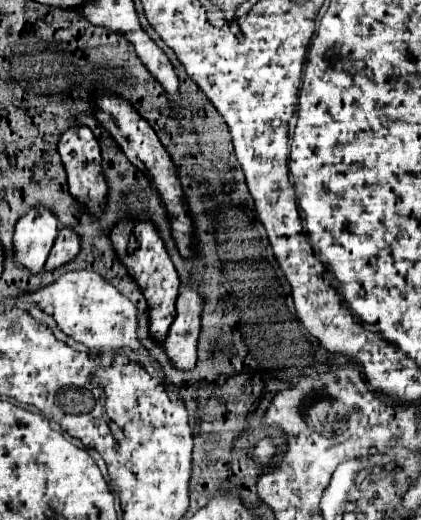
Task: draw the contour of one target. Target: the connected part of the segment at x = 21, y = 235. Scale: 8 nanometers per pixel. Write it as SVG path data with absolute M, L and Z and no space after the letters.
M44 204L32 206L16 224L14 250L18 264L40 272L58 232L58 220Z

